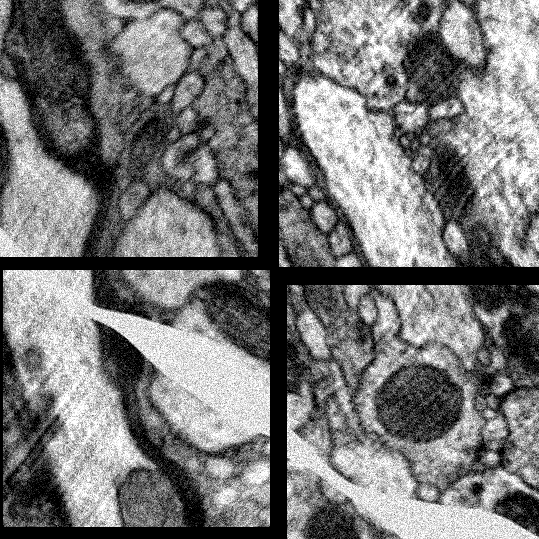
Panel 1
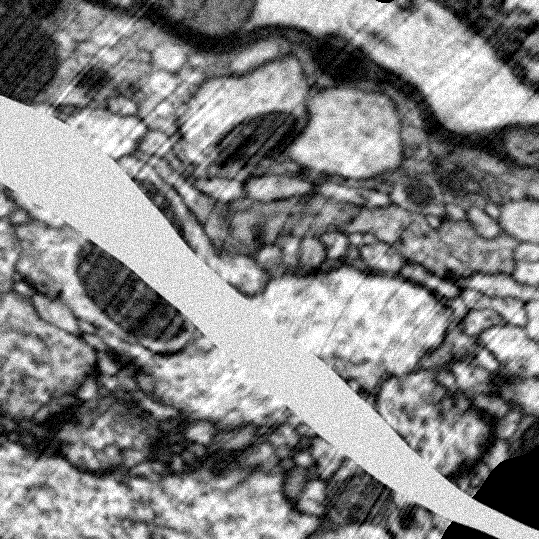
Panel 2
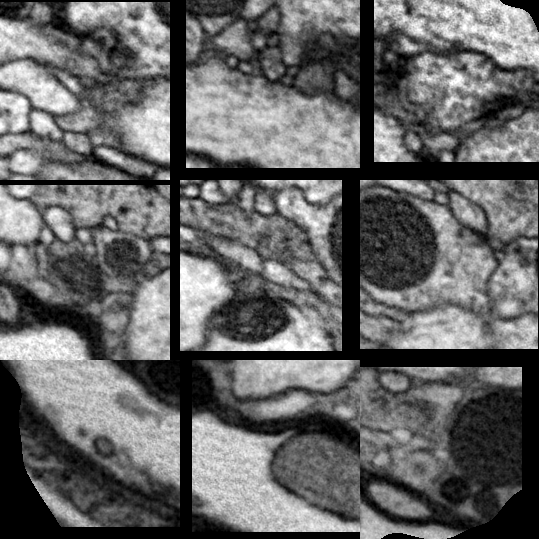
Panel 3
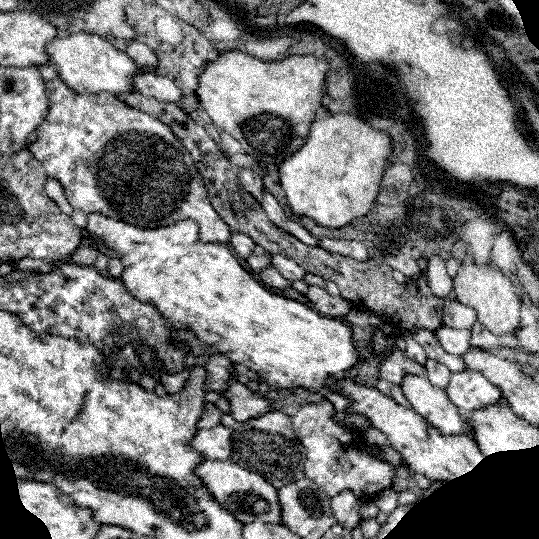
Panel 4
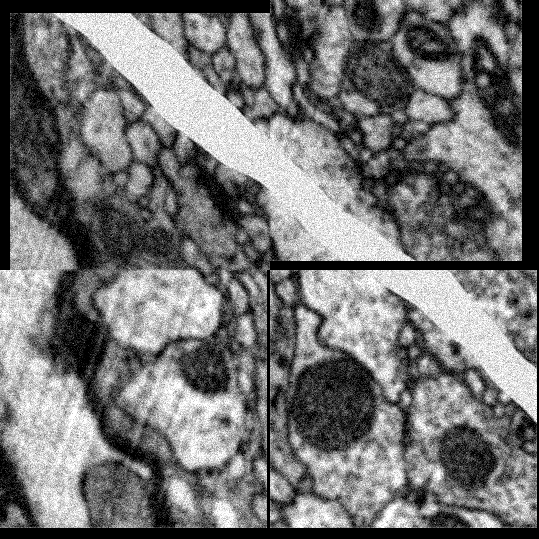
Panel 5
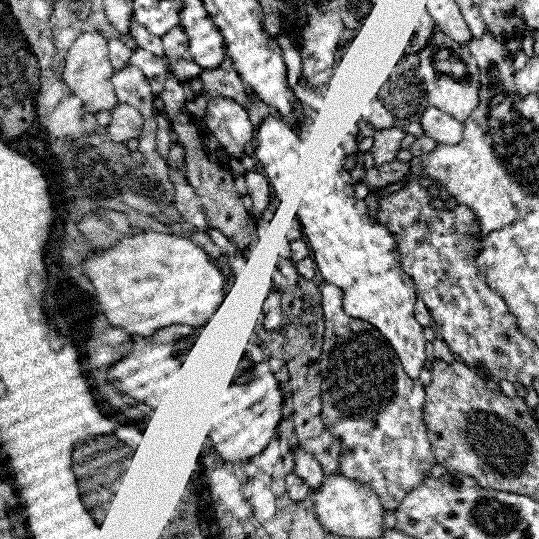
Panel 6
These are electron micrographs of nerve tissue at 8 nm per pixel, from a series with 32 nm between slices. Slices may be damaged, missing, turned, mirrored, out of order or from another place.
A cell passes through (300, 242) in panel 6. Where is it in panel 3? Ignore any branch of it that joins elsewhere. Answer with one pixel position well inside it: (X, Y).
(247, 200)

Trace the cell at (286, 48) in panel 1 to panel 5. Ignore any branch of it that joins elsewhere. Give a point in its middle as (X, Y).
(258, 103)

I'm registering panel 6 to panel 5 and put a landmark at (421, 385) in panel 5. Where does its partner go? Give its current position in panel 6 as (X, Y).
(436, 366)

